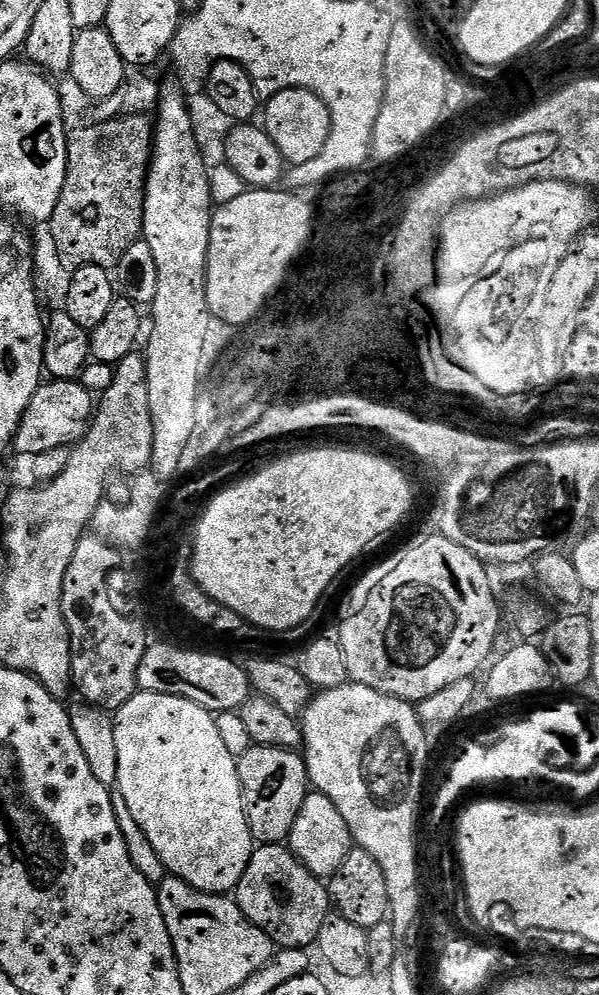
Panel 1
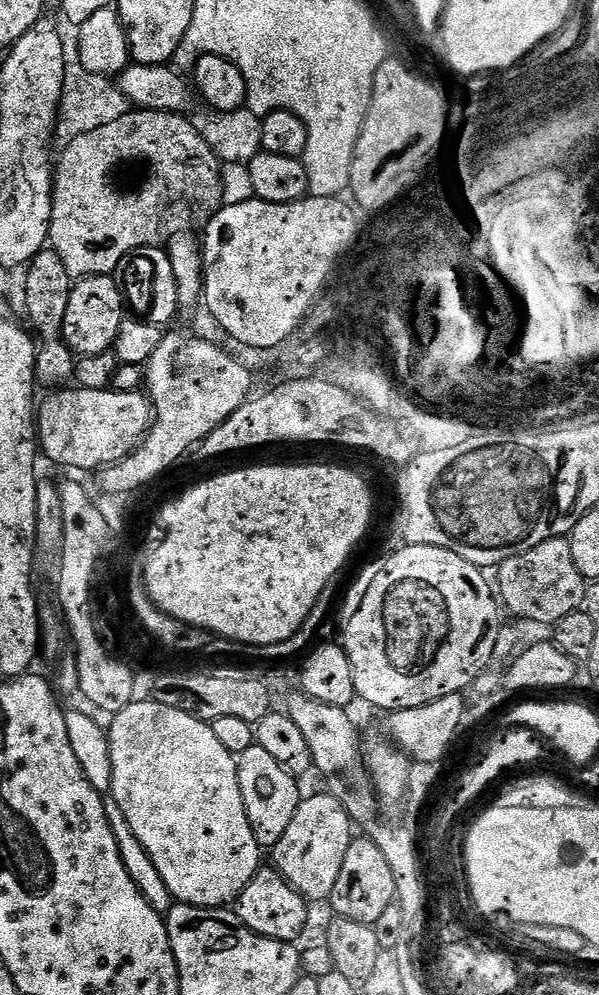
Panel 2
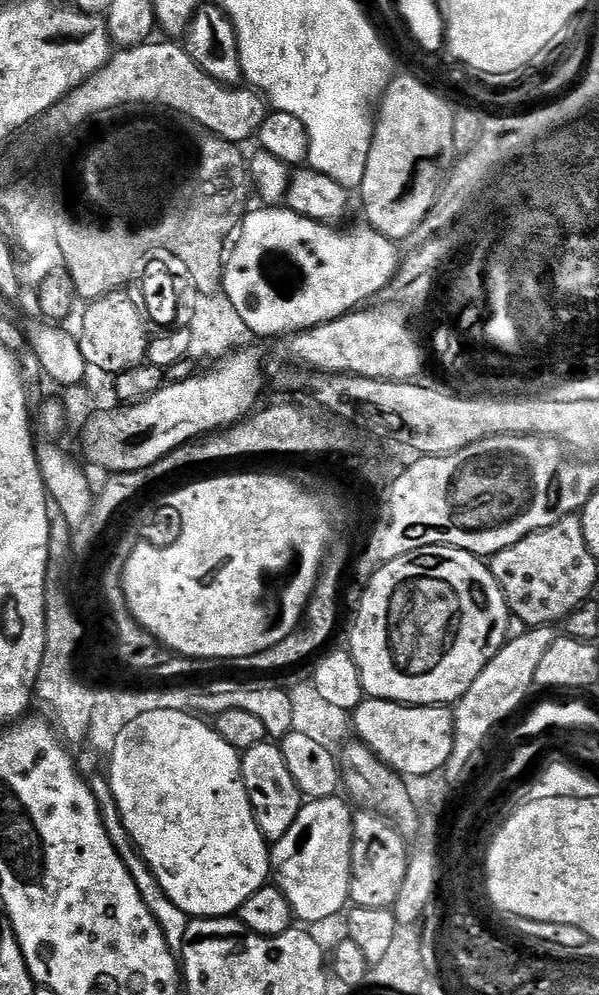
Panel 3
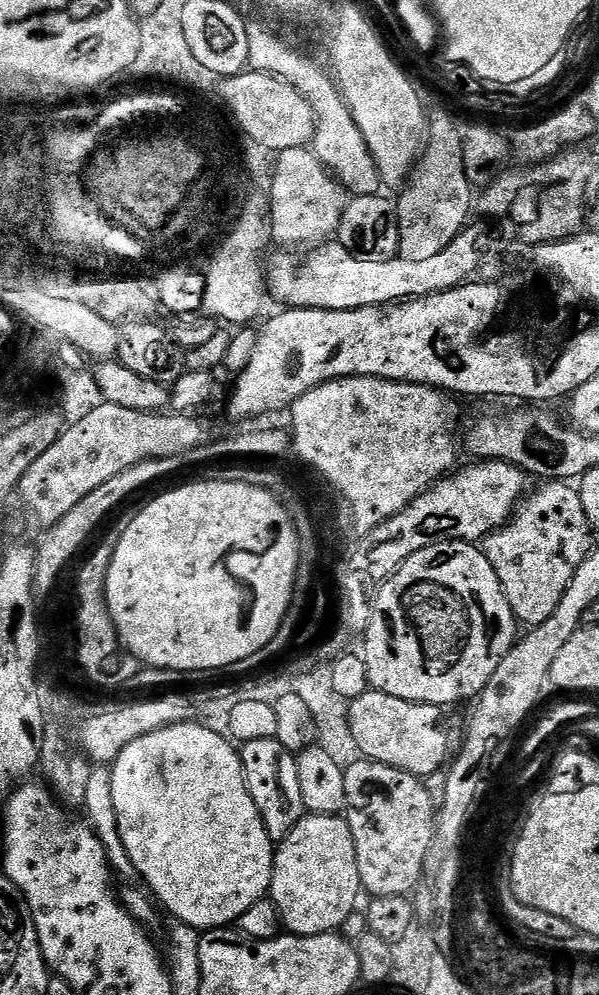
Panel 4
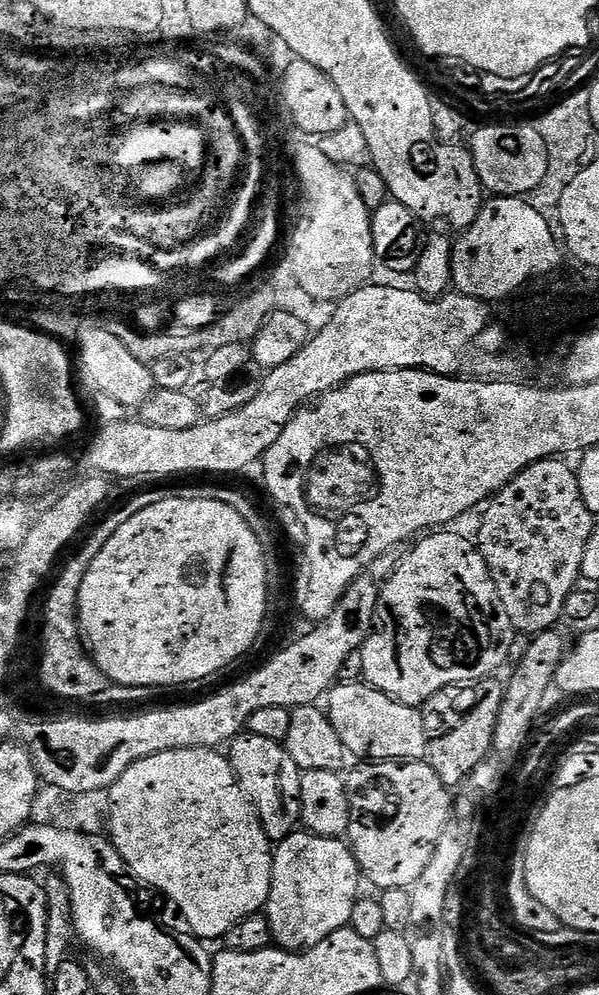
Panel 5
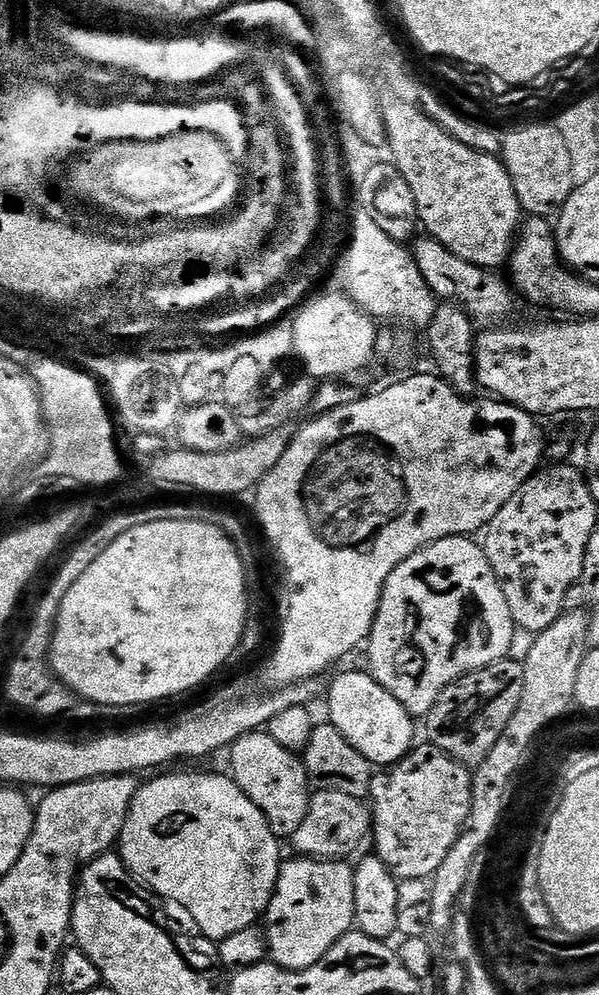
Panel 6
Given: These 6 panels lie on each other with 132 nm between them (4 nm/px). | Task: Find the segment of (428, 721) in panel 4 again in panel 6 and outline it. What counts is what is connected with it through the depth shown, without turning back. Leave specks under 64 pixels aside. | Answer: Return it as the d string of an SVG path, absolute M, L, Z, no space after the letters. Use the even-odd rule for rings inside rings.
M341 671L339 675L328 692L327 716L338 734L342 734L342 738L346 738L346 742L374 766L396 764L404 759L414 747L413 716L368 672Z

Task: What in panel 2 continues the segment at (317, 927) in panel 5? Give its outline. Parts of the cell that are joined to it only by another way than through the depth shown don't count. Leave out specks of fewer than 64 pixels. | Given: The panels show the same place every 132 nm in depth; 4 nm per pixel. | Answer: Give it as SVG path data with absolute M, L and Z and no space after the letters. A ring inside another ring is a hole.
M335 794L305 795L286 834L282 834L282 842L271 849L270 856L276 859L276 871L281 872L304 895L305 900L311 902L329 899L334 890L334 882L338 882L342 862L346 859L346 850L350 850L354 839L352 828L354 821Z

